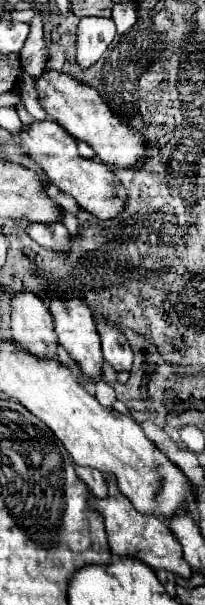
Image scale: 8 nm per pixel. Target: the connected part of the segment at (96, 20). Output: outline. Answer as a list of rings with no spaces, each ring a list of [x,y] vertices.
[[[84,17],[76,31],[76,63],[82,69],[92,67],[108,49],[116,35],[114,21],[104,17]]]

